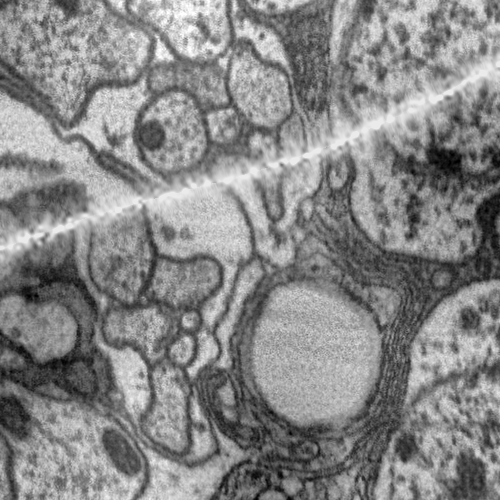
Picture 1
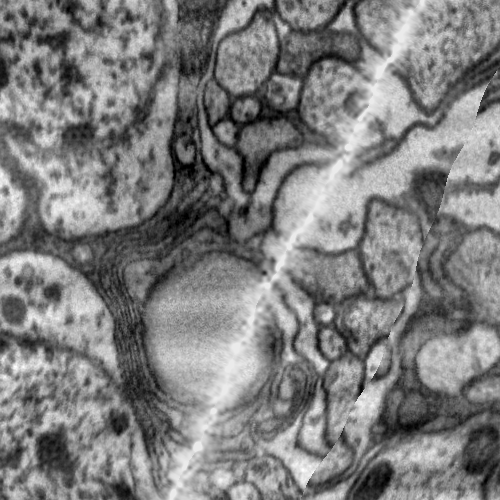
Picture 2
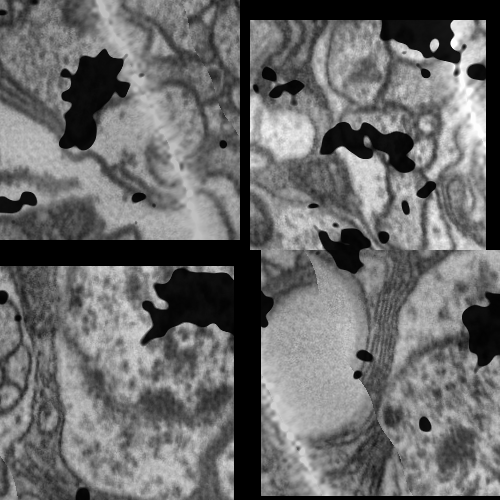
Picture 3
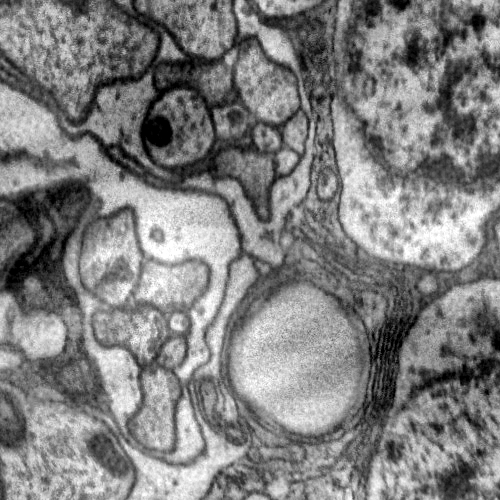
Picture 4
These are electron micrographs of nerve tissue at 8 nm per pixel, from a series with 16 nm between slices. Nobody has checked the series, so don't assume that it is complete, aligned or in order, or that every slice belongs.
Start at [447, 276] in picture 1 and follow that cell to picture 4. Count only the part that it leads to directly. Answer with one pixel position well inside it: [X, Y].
[427, 285]

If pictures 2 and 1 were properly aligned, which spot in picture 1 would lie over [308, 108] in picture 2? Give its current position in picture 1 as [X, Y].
[198, 141]

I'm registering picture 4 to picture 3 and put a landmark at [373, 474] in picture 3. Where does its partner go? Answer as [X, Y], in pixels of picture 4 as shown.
[361, 471]

